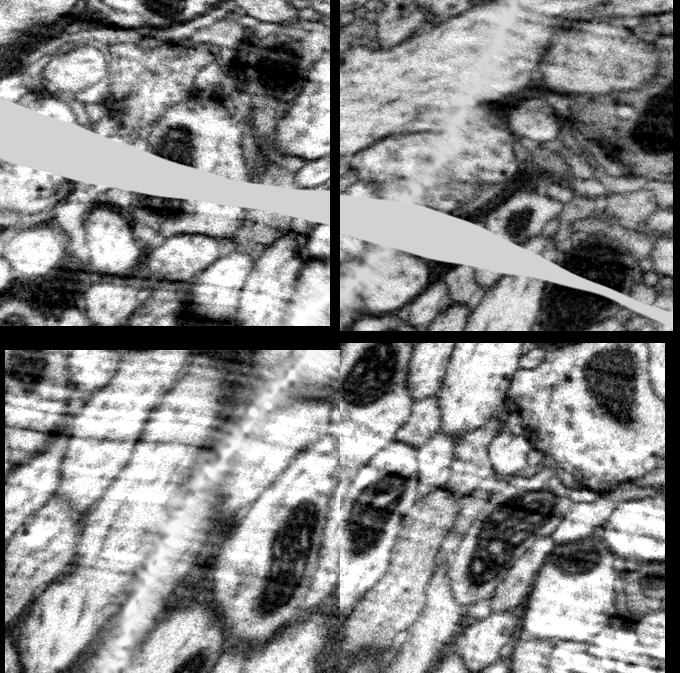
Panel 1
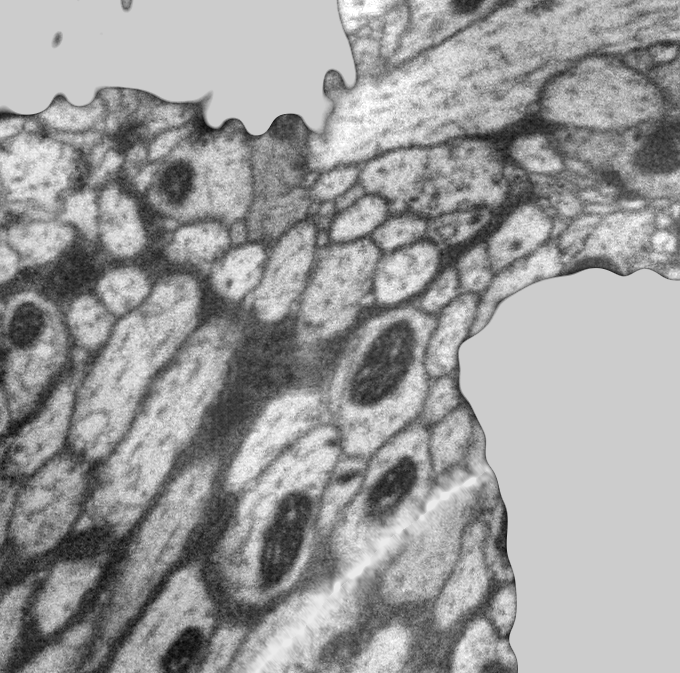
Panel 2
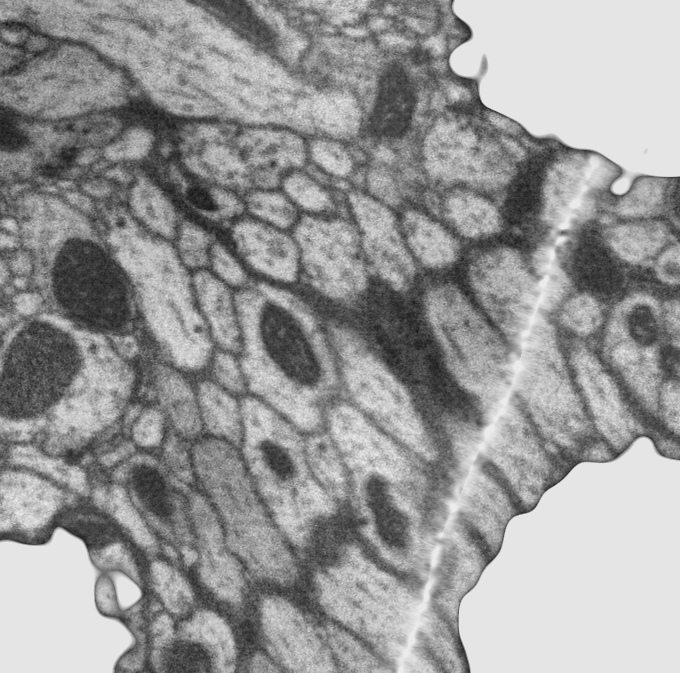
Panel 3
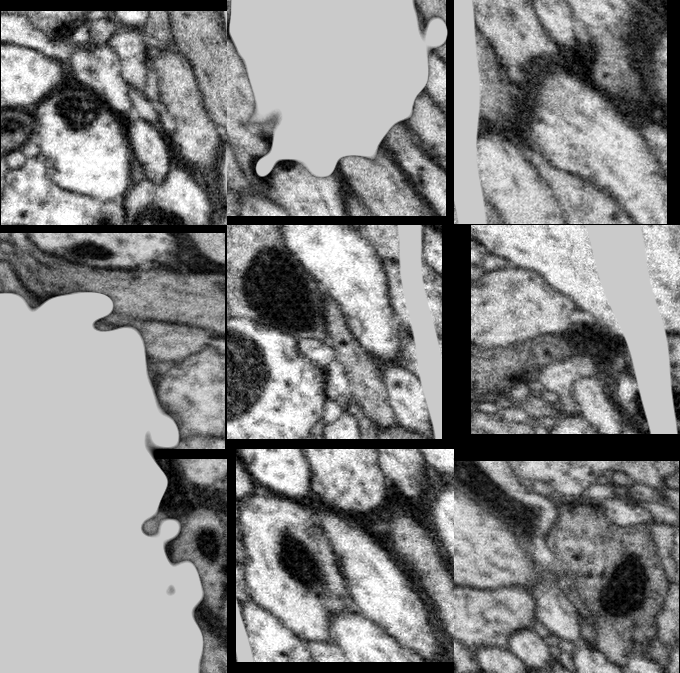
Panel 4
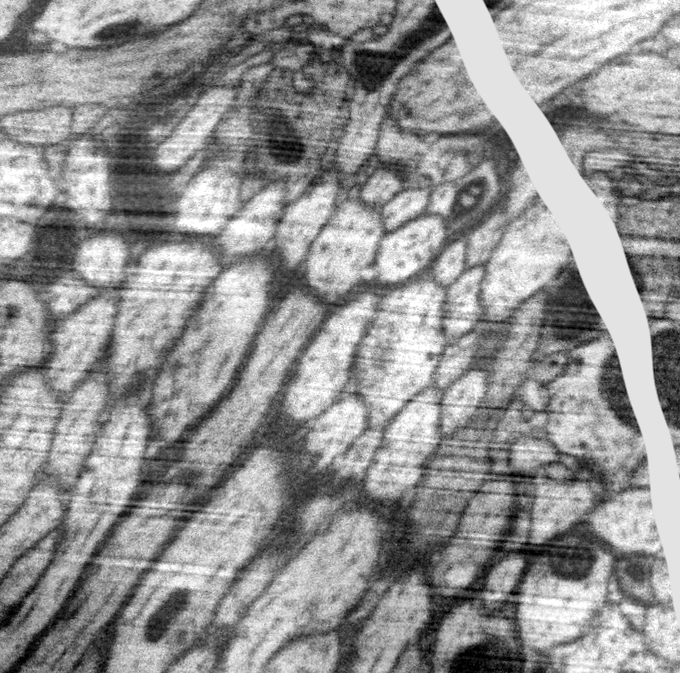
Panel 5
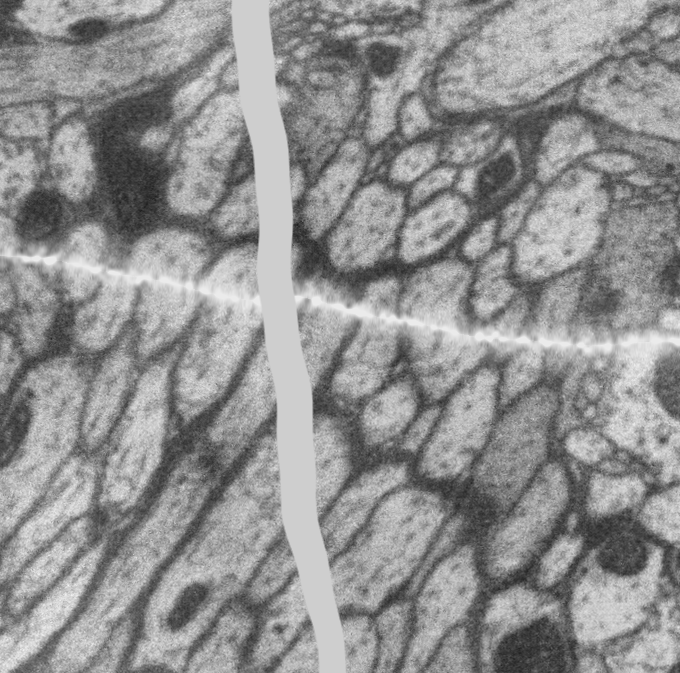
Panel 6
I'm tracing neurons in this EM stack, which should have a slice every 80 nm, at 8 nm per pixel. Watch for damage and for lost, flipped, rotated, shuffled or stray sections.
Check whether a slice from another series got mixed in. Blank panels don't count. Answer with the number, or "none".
none

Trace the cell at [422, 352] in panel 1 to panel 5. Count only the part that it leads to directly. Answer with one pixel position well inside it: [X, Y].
[463, 308]

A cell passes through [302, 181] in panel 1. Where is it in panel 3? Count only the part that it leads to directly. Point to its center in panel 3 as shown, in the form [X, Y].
[329, 155]

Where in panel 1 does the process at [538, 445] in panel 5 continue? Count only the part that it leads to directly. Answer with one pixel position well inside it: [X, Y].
[508, 451]

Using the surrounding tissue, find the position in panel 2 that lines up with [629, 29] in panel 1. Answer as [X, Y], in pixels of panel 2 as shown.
[621, 63]

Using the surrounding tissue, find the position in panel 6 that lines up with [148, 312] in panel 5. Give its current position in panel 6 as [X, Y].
[159, 309]

